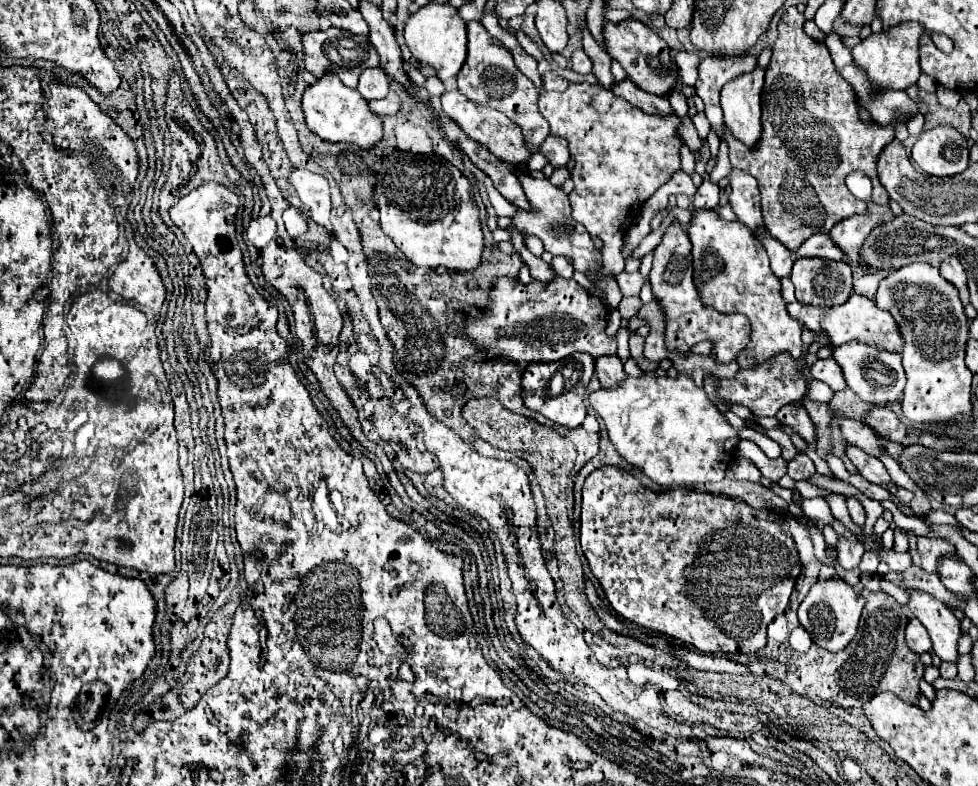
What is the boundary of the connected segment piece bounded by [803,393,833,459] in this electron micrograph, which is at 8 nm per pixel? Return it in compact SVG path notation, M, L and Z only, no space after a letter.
M806 393L803 397L803 404L811 417L816 428L816 441L814 443L814 451L818 453L818 457L826 457L830 453L830 424L833 421L833 413L829 403L818 403L812 401Z

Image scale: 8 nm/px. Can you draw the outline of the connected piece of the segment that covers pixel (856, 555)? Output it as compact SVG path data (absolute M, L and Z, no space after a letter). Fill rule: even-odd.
M840 537L838 541L838 563L842 565L842 569L850 571L856 569L860 565L860 559L864 555L864 547L860 541L848 541L844 537Z

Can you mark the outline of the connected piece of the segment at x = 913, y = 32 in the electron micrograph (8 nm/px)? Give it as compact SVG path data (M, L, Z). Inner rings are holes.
M902 23L894 27L888 33L876 33L858 43L852 49L854 63L860 71L866 73L870 81L870 89L874 93L880 93L884 89L908 89L916 85L920 77L920 65L918 65L918 37L922 35L922 27L918 23Z

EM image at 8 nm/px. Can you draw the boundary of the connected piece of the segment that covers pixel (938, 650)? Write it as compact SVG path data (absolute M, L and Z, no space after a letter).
M906 589L910 595L908 607L912 613L920 619L920 623L926 627L934 653L948 663L958 661L958 639L960 639L960 621L954 617L954 613L940 601L936 601L932 595L922 593L918 589Z

